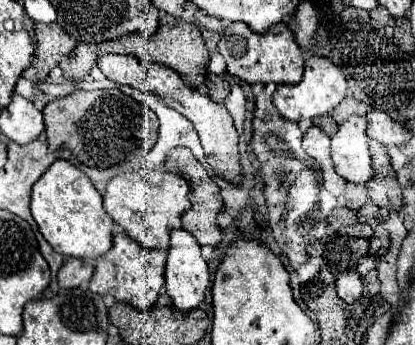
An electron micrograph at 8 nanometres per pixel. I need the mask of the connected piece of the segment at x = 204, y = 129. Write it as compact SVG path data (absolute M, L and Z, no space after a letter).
M103 55L103 57L99 57L97 65L107 79L111 79L119 85L129 85L133 89L153 93L153 95L161 97L171 109L185 115L195 125L197 135L201 139L201 145L205 149L207 161L211 163L215 175L233 183L233 185L237 185L241 181L243 169L241 169L241 163L239 163L239 149L237 149L239 133L233 127L233 119L231 119L229 111L225 109L225 105L215 103L207 93L203 93L199 89L187 87L185 81L171 67L157 65L157 63L143 63L135 55L131 55L131 57L127 57L127 55Z

